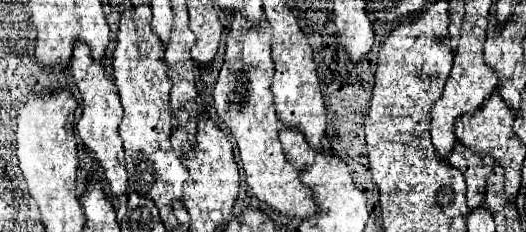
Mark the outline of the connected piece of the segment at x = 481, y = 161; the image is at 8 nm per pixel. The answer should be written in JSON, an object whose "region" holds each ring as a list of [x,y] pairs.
{"region":[[[457,142],[453,152],[447,156],[447,162],[463,172],[467,184],[467,204],[471,210],[475,210],[483,202],[485,182],[489,172],[493,170],[495,160],[491,160],[491,156],[479,156],[477,152],[471,152]]]}

